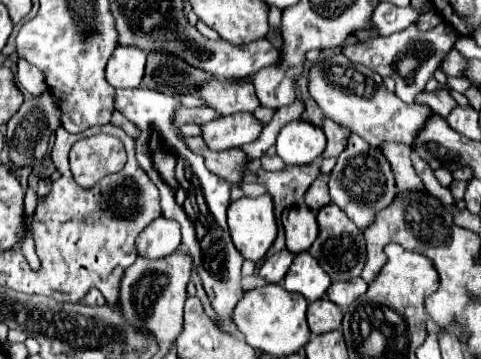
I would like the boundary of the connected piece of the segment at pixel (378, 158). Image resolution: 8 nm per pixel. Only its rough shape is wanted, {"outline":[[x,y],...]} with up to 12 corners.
{"outline":[[350,133],[330,173],[332,203],[356,223],[396,195],[382,151]]}

